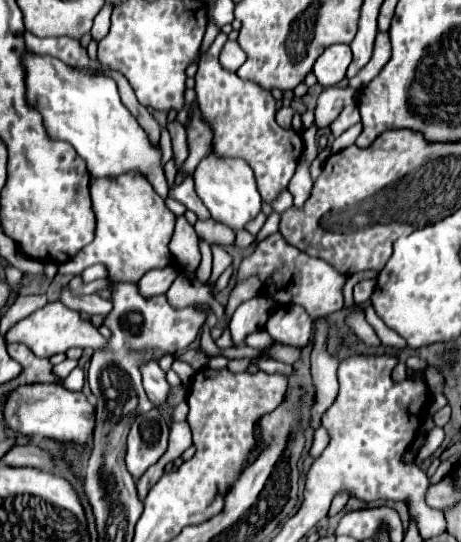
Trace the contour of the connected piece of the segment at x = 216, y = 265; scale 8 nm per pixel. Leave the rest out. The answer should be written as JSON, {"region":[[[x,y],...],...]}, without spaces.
{"region":[[[211,246],[211,250],[213,250],[213,270],[211,270],[211,276],[209,276],[209,280],[207,280],[207,286],[215,284],[217,278],[219,278],[219,276],[229,268],[229,264],[231,264],[231,256],[229,256],[221,246]]]}

